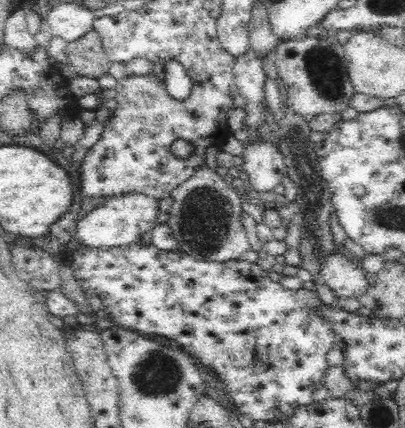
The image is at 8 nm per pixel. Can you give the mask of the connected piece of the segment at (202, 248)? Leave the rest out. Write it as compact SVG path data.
M201 166L187 181L171 194L174 204L169 210L168 227L178 241L179 251L200 261L225 261L238 259L251 250L248 234L243 227L241 199L218 173Z

